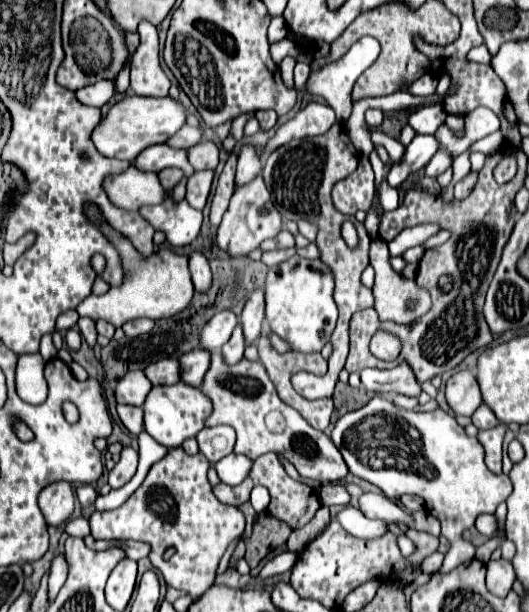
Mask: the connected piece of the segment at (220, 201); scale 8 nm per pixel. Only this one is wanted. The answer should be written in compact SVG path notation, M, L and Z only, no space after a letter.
M232 153L230 159L226 161L224 171L222 171L222 175L220 175L220 179L218 179L216 193L214 193L212 203L210 203L210 223L212 223L214 227L220 225L222 215L224 215L226 207L228 207L228 201L230 201L234 189L236 189L234 177L236 177L236 153Z

